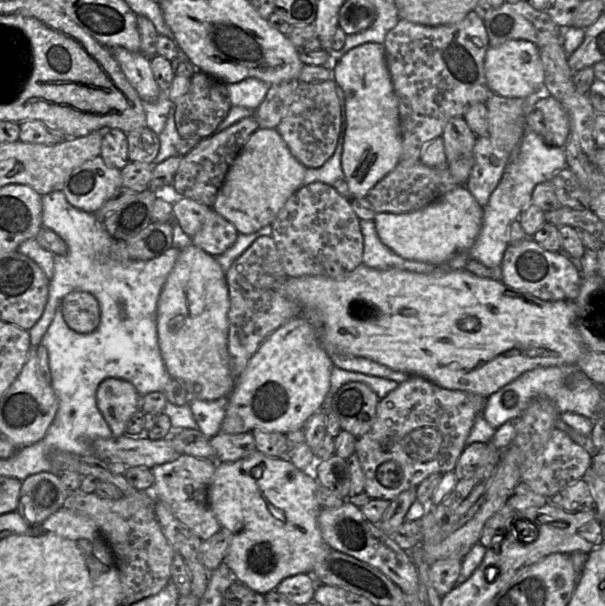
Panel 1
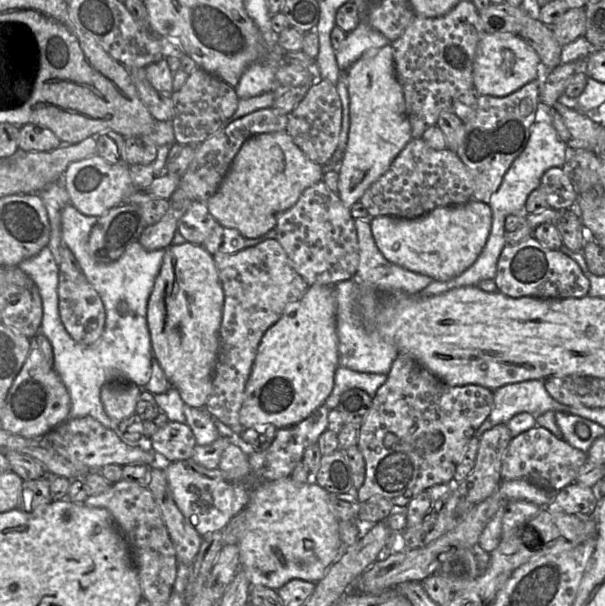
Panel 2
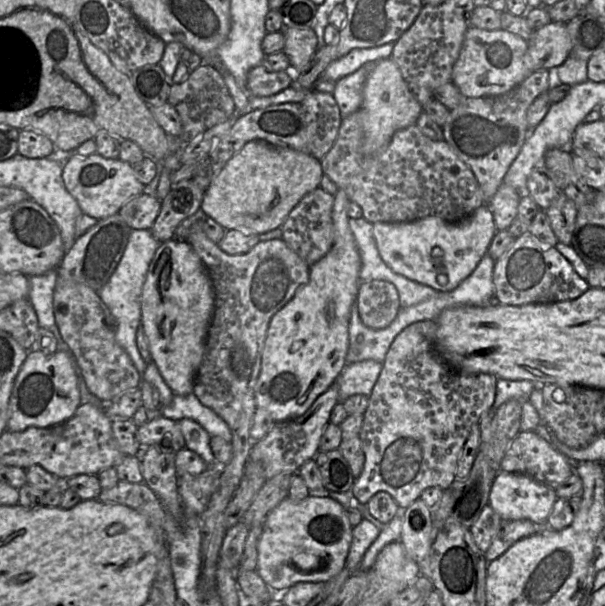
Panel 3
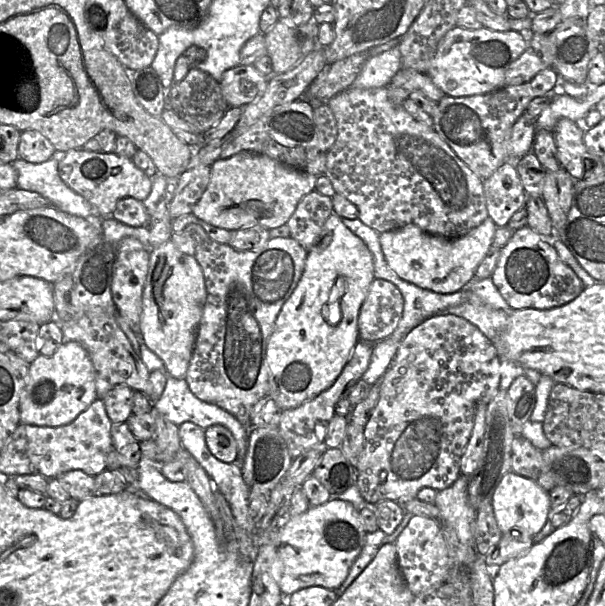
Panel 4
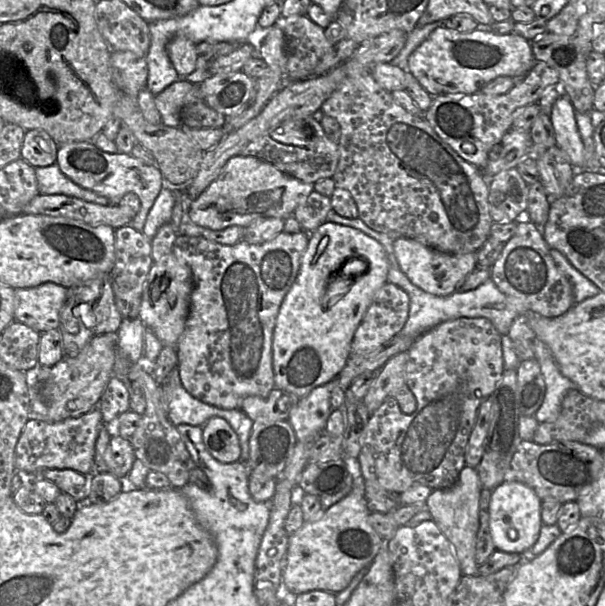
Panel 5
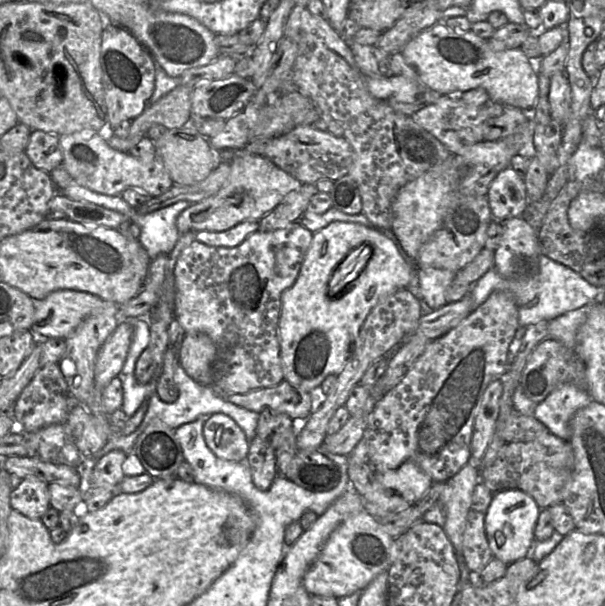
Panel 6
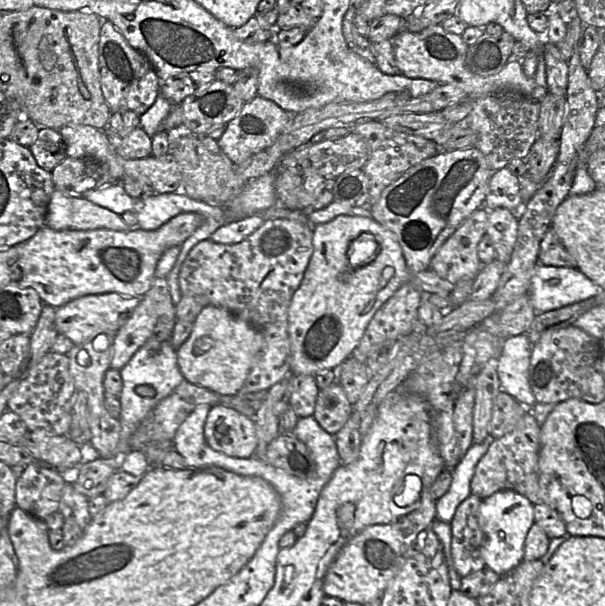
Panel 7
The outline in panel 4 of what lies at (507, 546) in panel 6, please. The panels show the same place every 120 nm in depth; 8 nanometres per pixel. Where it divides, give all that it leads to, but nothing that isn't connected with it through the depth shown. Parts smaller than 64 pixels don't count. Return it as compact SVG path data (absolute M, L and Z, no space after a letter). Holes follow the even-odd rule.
M512 471L496 487L491 504L502 534L509 533L520 541L529 541L545 526L551 515L549 493L533 480Z

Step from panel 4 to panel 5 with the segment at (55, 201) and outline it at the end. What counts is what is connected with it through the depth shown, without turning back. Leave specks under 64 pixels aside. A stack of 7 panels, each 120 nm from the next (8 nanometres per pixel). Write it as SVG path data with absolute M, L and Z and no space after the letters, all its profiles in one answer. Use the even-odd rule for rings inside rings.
M57 163L48 167L37 167L35 174L40 195L65 195L99 205L113 204L107 198L72 182L61 172Z

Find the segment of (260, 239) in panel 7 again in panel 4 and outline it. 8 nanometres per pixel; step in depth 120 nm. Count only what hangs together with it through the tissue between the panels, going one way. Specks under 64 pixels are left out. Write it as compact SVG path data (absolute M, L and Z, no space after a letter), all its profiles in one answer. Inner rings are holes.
M189 224L181 232L172 234L171 240L181 252L198 261L207 290L207 299L184 379L198 399L226 410L249 432L252 429L250 411L256 402L268 394L268 339L279 311L301 278L308 250L292 237L276 237L270 238L258 249L239 251L229 244L213 240L198 224Z

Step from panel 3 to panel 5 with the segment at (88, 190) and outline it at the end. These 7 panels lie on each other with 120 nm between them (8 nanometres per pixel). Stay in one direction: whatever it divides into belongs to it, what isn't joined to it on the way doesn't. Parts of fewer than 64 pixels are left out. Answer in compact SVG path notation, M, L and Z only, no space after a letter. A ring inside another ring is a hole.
M91 140L59 145L56 163L72 182L107 198L113 204L118 204L127 193L136 194L140 201L140 209L130 225L139 232L143 230L148 212L165 185L164 178L155 164L145 164L131 154L104 152Z

